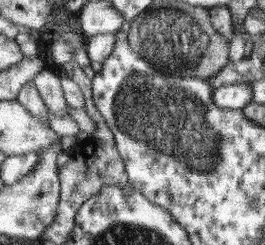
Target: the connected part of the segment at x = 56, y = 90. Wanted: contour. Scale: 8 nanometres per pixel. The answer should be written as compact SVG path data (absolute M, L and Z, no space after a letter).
M43 70L36 75L34 80L37 90L45 100L46 107L52 111L53 115L61 118L68 117L64 108L66 105L69 106L69 103L67 103L60 73L55 74L49 70Z

